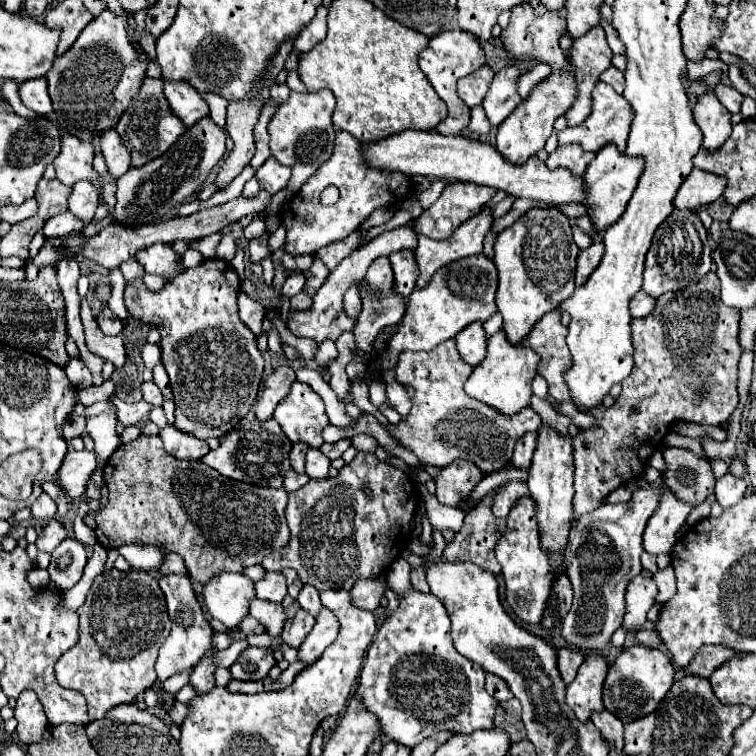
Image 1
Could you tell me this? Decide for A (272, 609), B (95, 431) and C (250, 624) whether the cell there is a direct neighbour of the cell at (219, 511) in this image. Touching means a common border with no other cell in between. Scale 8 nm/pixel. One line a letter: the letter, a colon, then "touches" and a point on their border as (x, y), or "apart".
A: apart
B: touches (111, 455)
C: apart

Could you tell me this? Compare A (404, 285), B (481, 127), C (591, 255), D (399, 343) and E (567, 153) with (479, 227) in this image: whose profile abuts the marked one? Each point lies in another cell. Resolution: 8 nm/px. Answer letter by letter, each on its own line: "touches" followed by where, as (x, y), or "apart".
A: touches (417, 268)
B: apart
C: apart
D: touches (447, 265)
E: apart

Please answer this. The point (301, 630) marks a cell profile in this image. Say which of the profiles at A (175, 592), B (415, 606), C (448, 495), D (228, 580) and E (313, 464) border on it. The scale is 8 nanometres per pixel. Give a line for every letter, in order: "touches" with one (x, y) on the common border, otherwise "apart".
A: apart
B: apart
C: apart
D: apart
E: apart

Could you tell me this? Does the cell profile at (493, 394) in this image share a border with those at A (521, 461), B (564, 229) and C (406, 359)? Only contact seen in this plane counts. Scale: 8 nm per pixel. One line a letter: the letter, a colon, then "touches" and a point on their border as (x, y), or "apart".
A: apart
B: touches (509, 341)
C: touches (485, 403)

